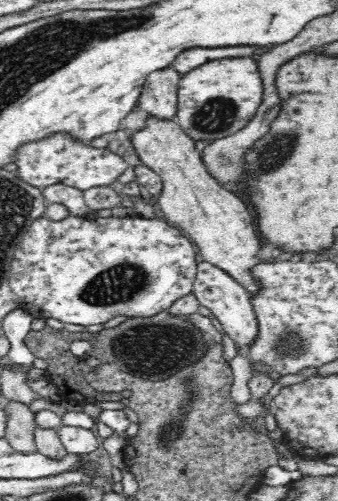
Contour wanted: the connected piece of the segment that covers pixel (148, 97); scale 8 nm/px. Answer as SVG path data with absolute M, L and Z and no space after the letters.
M171 67L151 72L138 98L139 110L159 120L173 120L177 114L180 80L181 74Z

